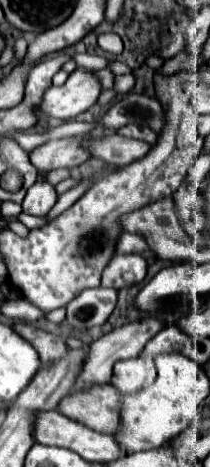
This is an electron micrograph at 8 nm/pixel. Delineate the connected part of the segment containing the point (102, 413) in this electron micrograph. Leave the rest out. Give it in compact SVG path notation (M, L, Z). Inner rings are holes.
M92 385L76 393L68 393L58 405L58 413L64 413L72 421L114 435L120 429L120 393L112 385Z

